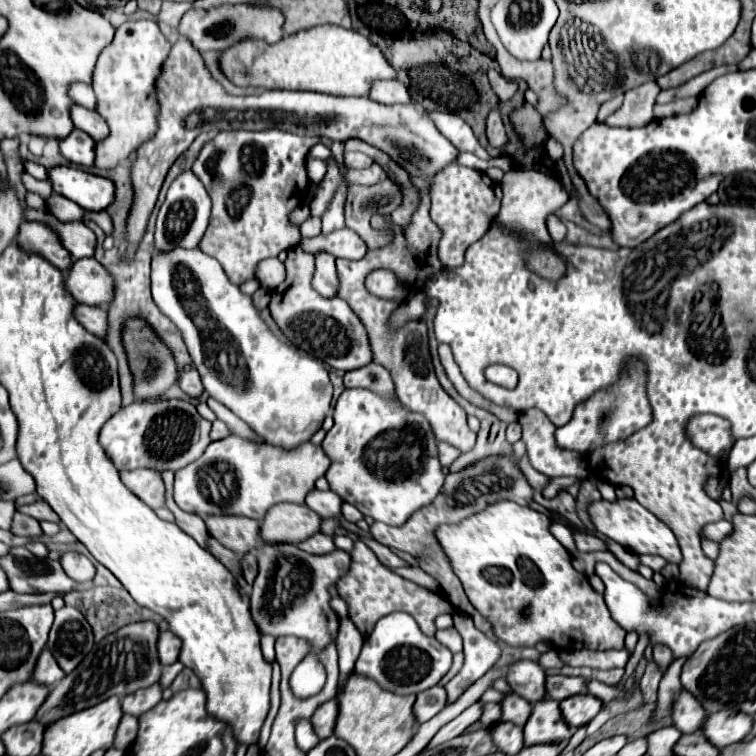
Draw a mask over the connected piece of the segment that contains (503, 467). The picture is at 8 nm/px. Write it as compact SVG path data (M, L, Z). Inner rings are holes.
M492 458L492 462L478 462L476 466L470 466L468 470L462 470L462 472L456 472L456 474L450 472L446 476L446 482L444 482L442 490L446 490L446 492L440 492L434 498L432 504L416 510L416 514L412 514L412 518L408 518L408 522L404 526L394 528L394 526L388 526L384 522L374 522L370 526L370 532L384 546L394 546L398 550L406 550L410 554L420 556L422 558L422 568L440 582L440 586L442 586L446 598L452 602L452 606L456 610L462 610L468 616L472 616L476 628L482 630L484 634L492 636L490 620L484 618L470 604L470 600L468 600L458 576L452 570L452 564L450 564L448 556L444 554L444 550L442 550L442 546L440 546L440 542L436 538L436 528L440 524L460 524L468 516L482 512L488 504L498 502L498 500L512 500L516 504L530 504L532 488L528 486L524 474L520 474L520 470L516 470L516 466L512 466L512 462L500 462L500 458Z

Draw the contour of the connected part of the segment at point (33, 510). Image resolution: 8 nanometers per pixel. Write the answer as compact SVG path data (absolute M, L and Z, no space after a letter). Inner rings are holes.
M38 500L38 502L34 502L34 504L24 504L24 506L18 508L18 512L28 514L28 516L32 516L32 518L36 518L36 520L48 520L48 522L60 524L60 518L56 516L56 512L54 512L44 500Z

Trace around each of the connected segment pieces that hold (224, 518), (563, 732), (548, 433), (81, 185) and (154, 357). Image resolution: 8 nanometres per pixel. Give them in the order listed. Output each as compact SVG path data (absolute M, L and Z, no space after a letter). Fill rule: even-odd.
M220 514L204 516L204 522L212 536L220 538L220 542L224 542L230 550L236 550L240 556L252 552L260 540L260 522L254 518Z
M556 700L538 702L532 708L532 718L524 726L524 744L552 744L552 742L566 742L572 736L568 724L562 718Z
M528 410L518 416L522 440L528 448L530 464L544 476L573 476L580 480L589 476L586 456L562 450L554 444L556 426L540 410Z
M56 166L50 170L50 180L58 194L74 200L88 212L106 210L116 200L116 186L112 180L88 174L78 168Z
M138 318L126 322L124 346L126 346L128 358L130 358L130 368L132 368L132 374L134 374L134 392L136 392L136 396L154 398L156 394L162 394L166 388L170 388L176 382L176 378L178 378L176 364L170 356L164 354L164 352L170 352L170 350L158 340L158 336L148 328L146 322L142 322Z

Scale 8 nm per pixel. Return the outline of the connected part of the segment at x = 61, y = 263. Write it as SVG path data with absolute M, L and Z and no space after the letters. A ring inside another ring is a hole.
M24 222L20 226L18 242L24 246L24 250L40 250L44 258L48 258L62 272L72 268L74 260L68 250L64 250L60 236L44 222Z

